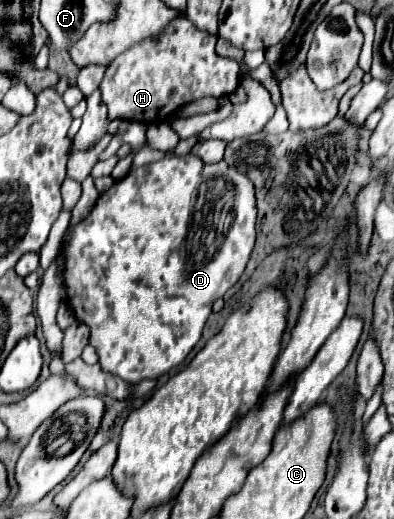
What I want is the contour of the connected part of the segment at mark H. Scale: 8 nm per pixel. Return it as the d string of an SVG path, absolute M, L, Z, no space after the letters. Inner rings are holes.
M178 16L154 40L144 40L128 48L124 54L116 56L108 64L108 70L100 84L102 102L108 108L108 118L110 120L120 118L120 120L132 120L132 122L144 122L144 124L154 120L164 122L170 114L176 114L188 102L200 100L204 96L222 98L232 94L240 86L240 64L232 58L218 56L214 50L216 40L218 38L214 34L206 34L198 30L186 16Z

